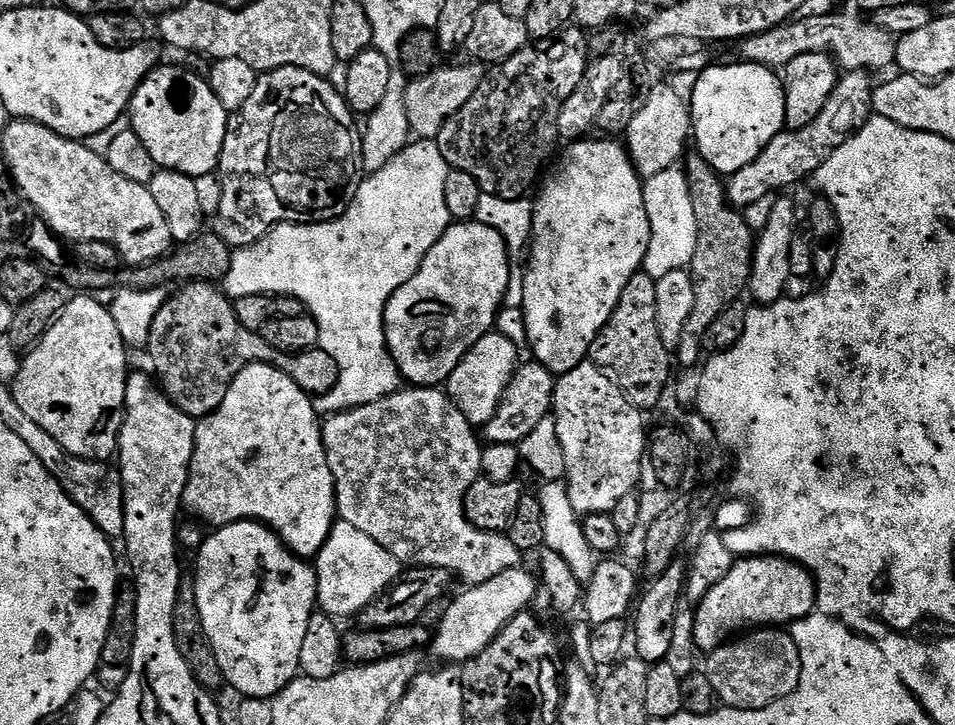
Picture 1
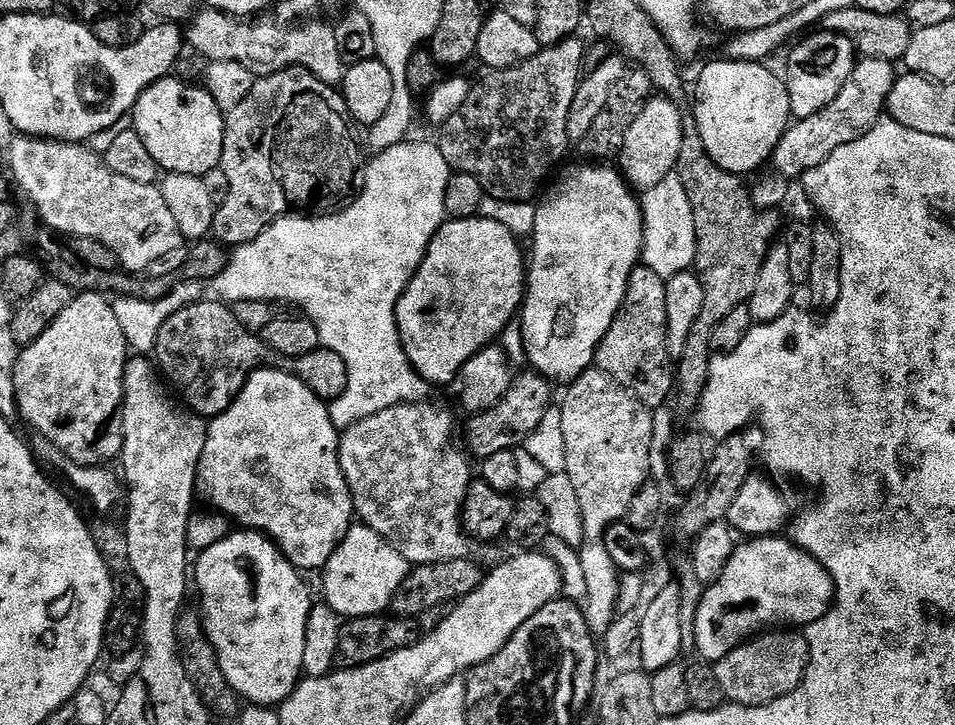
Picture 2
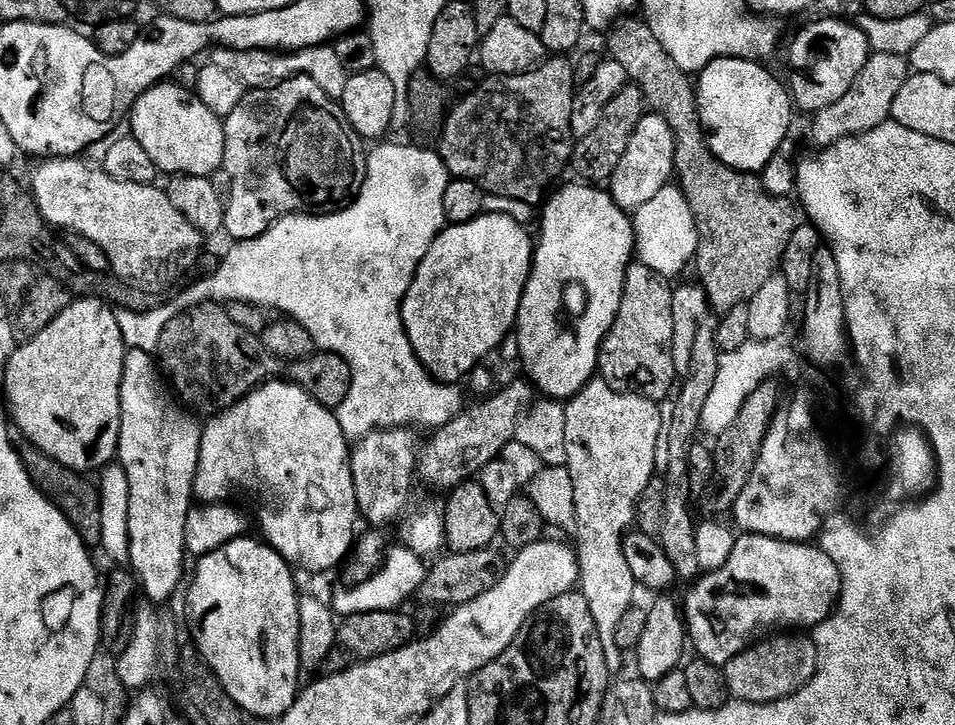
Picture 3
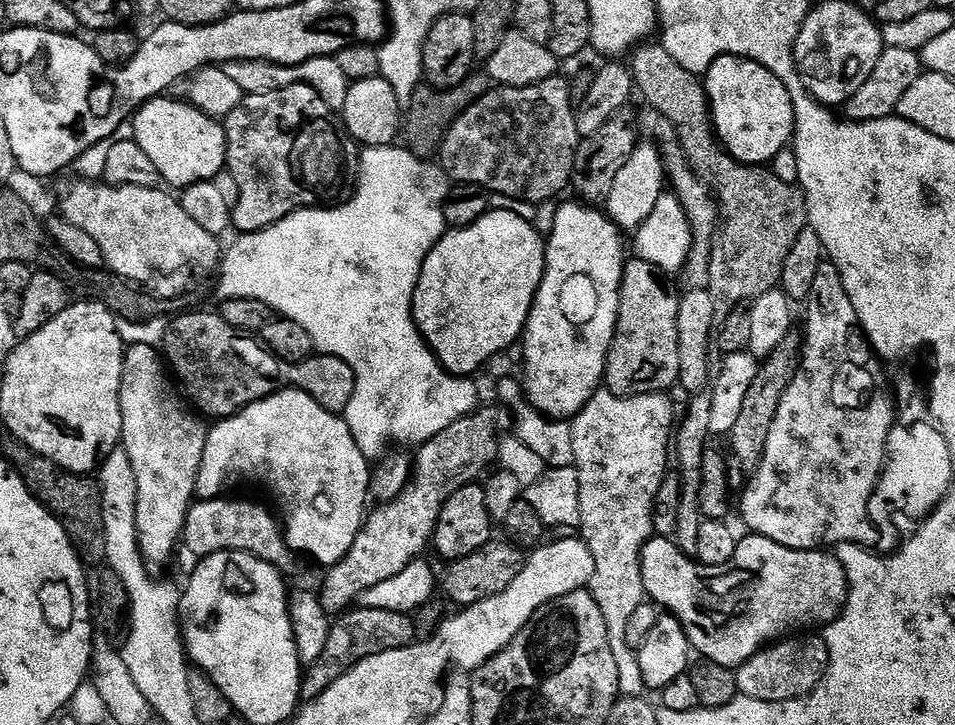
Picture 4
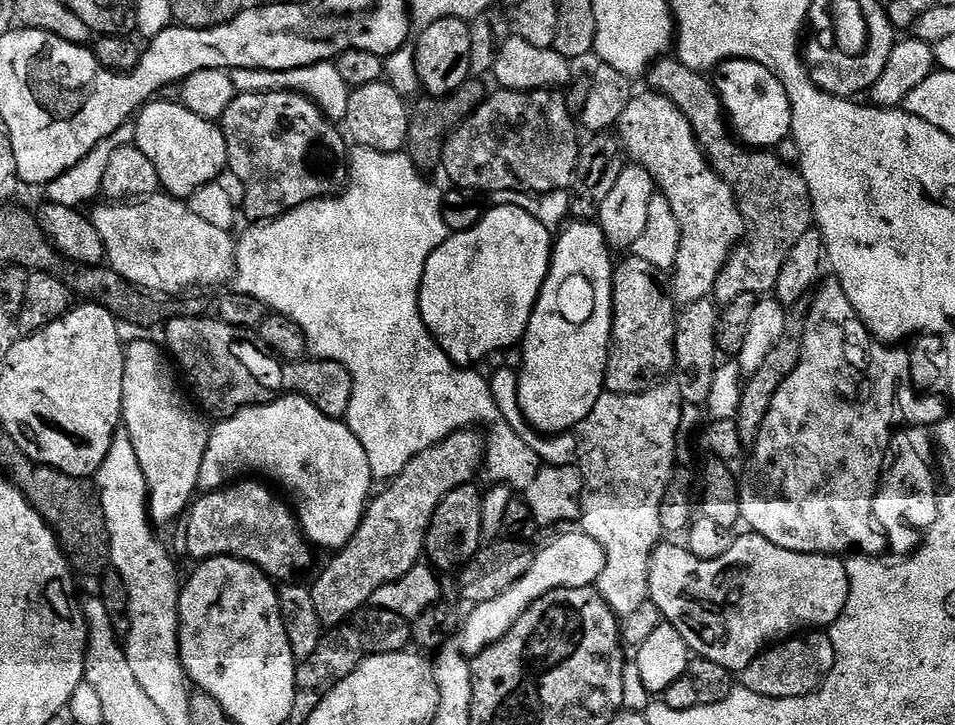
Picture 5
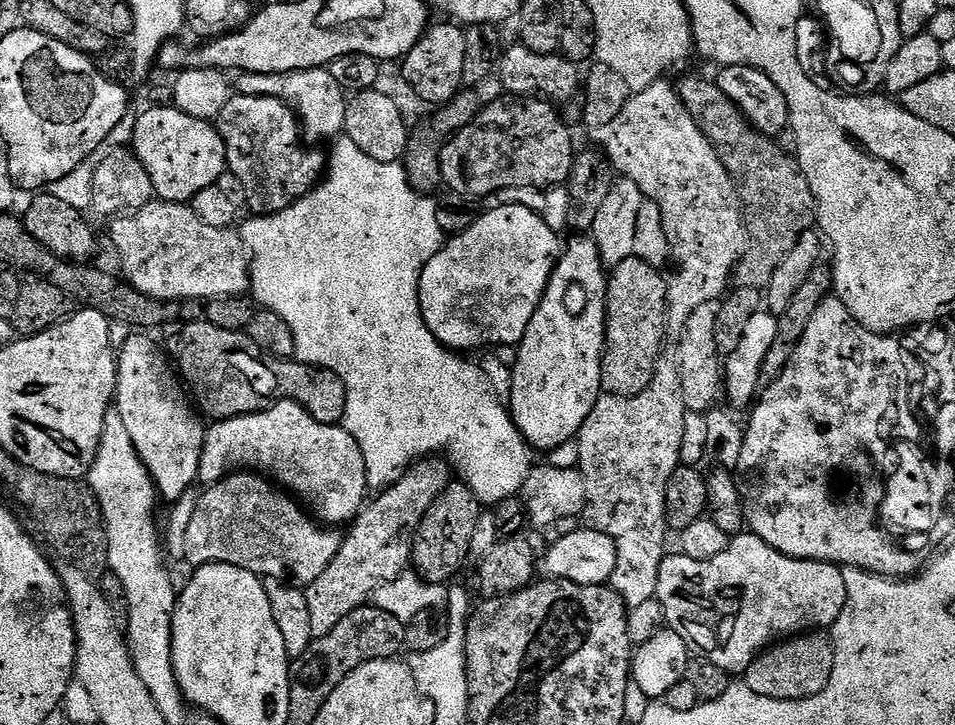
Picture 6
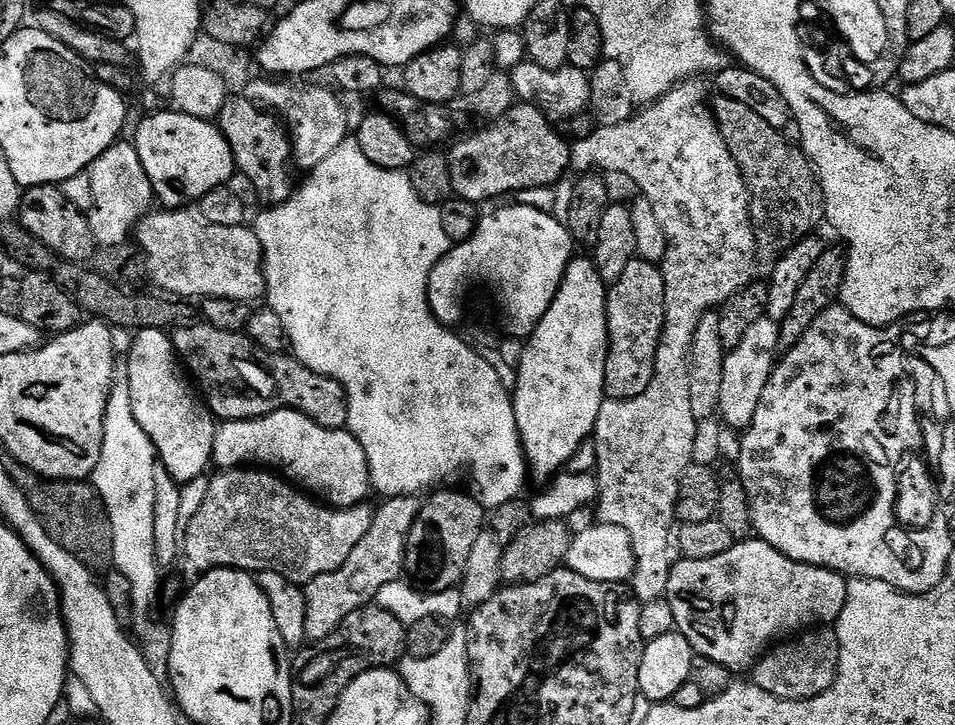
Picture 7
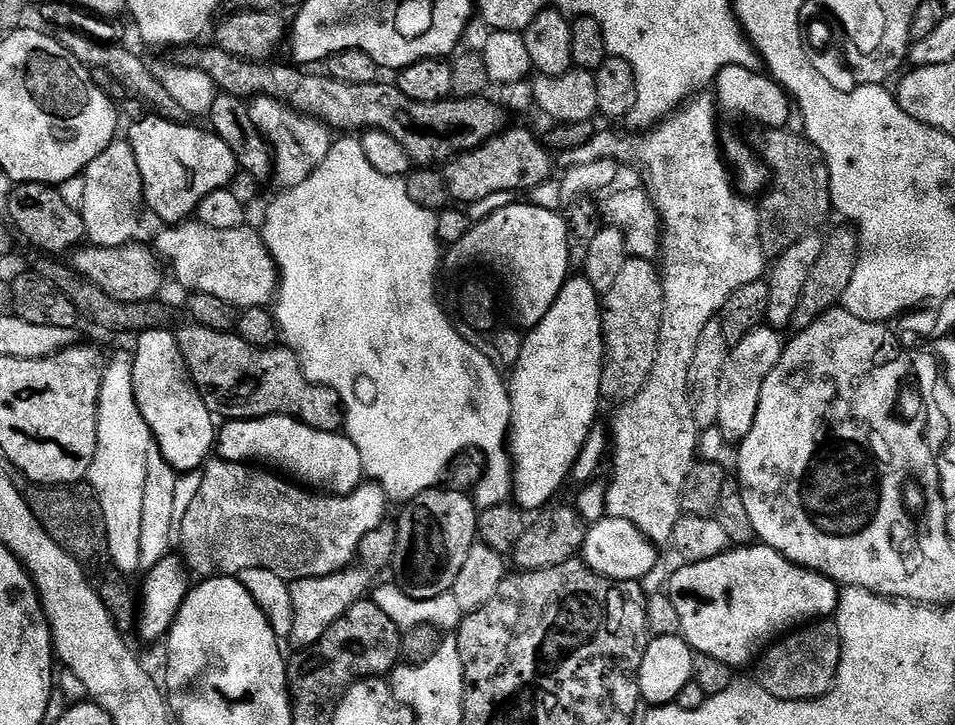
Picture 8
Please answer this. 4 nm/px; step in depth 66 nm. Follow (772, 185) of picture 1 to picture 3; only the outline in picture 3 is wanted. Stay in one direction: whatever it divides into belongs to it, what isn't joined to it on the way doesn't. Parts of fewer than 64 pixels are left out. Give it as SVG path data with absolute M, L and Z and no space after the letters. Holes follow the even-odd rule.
M872 52L866 66L862 66L862 74L858 74L854 86L850 86L850 90L846 90L846 94L842 94L842 98L838 98L834 106L826 106L811 117L812 140L817 144L817 149L823 150L839 140L861 136L889 123L894 98L898 98L898 90L902 90L909 79L910 65L905 57Z

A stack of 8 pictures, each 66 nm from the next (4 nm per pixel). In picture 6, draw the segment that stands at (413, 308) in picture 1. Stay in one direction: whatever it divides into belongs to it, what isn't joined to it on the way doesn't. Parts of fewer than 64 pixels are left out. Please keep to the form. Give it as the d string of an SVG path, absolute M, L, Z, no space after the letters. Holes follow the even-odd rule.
M526 206L488 208L485 213L477 215L470 230L451 237L438 249L420 279L420 309L430 334L461 354L488 343L519 345L562 251L562 240L560 244L541 213Z

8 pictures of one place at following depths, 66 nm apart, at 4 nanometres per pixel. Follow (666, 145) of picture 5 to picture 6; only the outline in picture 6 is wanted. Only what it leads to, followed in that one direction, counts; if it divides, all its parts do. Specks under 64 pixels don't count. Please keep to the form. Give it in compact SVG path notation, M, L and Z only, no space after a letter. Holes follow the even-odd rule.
M658 79L646 90L631 93L626 106L622 106L622 114L606 126L591 129L590 136L596 143L593 145L607 156L613 169L621 177L634 182L634 186L642 190L645 200L654 201L658 210L662 210L662 226L666 226L666 238L672 251L670 275L667 277L668 323L673 329L680 330L698 306L717 303L729 291L736 268L748 251L748 227L744 225L740 195L726 166L722 166L714 146L706 134L702 134L690 110L686 110L679 91L666 81Z

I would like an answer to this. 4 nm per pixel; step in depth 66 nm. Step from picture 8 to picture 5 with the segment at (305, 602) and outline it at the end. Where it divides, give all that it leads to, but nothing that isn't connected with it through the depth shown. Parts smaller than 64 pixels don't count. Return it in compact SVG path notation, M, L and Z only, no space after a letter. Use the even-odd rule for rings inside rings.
M461 428L459 432L450 434L442 442L422 450L414 459L387 485L384 493L373 495L370 503L364 510L364 517L348 545L339 549L336 556L329 562L328 568L320 572L320 577L310 584L314 607L318 609L318 618L321 625L335 626L343 620L348 620L355 612L360 611L371 601L372 596L378 589L387 584L393 584L403 578L406 573L421 563L425 555L424 539L428 533L430 522L434 518L434 510L454 490L463 484L473 483L477 478L476 471L483 469L486 464L486 440L480 437L479 431L472 428Z

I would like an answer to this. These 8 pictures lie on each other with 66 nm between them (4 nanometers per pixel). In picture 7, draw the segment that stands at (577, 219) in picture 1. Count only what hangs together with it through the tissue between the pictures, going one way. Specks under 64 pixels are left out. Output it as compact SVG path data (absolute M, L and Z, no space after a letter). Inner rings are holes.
M573 258L568 263L562 286L546 318L538 322L534 334L528 337L524 345L522 362L515 368L517 382L511 393L512 409L516 419L516 432L520 435L520 444L524 448L524 458L530 465L530 472L543 482L551 481L565 467L567 460L577 459L578 453L585 447L584 439L596 431L598 410L605 402L604 375L608 357L608 288L598 274L595 259L580 260Z

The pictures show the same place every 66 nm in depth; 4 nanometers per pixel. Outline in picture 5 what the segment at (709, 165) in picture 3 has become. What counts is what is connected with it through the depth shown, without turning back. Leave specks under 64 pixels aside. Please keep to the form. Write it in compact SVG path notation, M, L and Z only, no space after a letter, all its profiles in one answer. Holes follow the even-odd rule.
M661 58L648 69L647 80L651 91L674 102L676 109L684 115L704 151L708 165L728 184L744 220L742 242L736 245L716 279L714 299L717 305L734 302L734 298L760 298L771 293L778 282L782 262L786 262L790 250L794 250L794 242L814 228L812 199L803 176L771 151L742 146L733 133L733 137L728 133L729 121L724 104L716 93L713 81L706 78L705 73L682 66L678 58Z

